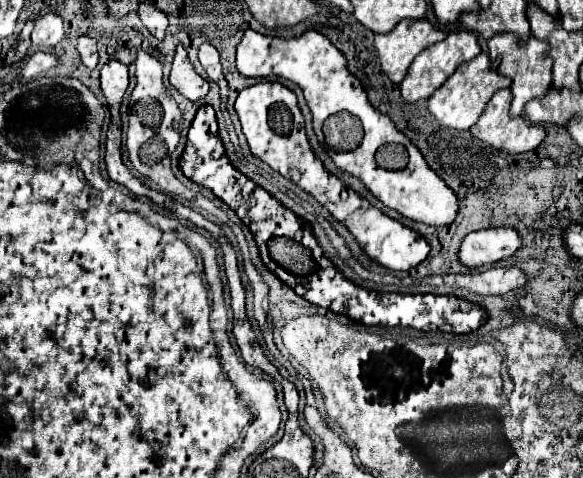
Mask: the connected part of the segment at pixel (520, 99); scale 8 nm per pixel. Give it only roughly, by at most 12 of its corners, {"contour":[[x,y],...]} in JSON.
{"contour":[[514,35],[488,39],[498,73],[512,79],[512,115],[540,99],[550,79],[542,39]]}

